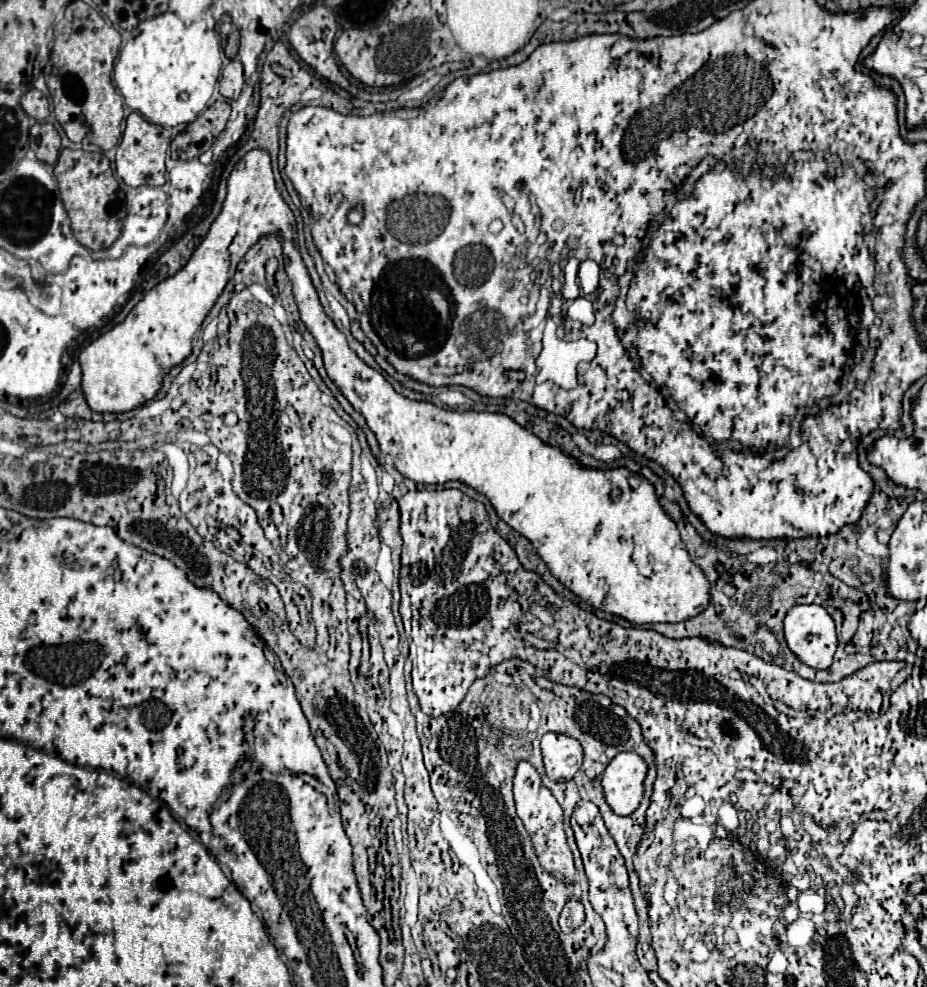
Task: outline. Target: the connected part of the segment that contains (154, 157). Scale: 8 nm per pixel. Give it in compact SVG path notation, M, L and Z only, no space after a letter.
M131 112L125 120L125 132L117 146L115 168L119 178L129 186L161 186L165 182L165 154L171 142L171 132L163 126L147 122L141 114Z

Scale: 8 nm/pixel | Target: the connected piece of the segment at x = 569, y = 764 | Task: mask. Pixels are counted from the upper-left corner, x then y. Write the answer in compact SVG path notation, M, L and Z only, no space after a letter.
M547 732L541 736L541 754L545 772L551 780L571 780L581 768L581 744L565 734Z

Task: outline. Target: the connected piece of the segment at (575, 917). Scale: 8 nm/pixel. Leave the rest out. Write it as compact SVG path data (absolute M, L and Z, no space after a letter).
M569 900L561 912L559 926L563 932L573 932L577 926L581 926L585 920L585 911L583 904L579 900Z

